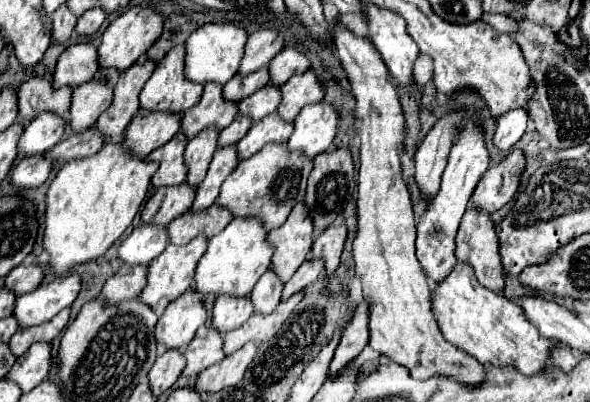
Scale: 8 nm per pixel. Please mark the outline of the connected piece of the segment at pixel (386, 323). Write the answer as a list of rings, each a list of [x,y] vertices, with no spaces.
[[[337,17],[333,19],[333,37],[337,55],[341,59],[341,65],[347,73],[353,97],[355,97],[355,109],[353,115],[359,121],[357,135],[361,139],[359,157],[359,197],[357,197],[357,235],[353,241],[353,259],[355,259],[355,277],[363,285],[361,299],[367,299],[371,303],[369,311],[369,345],[381,353],[391,357],[395,363],[405,365],[411,371],[413,379],[429,379],[435,373],[455,377],[461,383],[477,385],[483,381],[483,365],[467,355],[465,351],[459,351],[459,347],[453,347],[447,343],[435,323],[435,317],[431,313],[431,289],[427,285],[427,277],[423,269],[419,267],[419,261],[415,257],[415,219],[411,217],[411,197],[407,191],[407,185],[401,177],[401,147],[407,137],[405,129],[405,115],[401,109],[401,101],[397,95],[395,85],[389,79],[387,65],[383,63],[383,57],[371,47],[371,41],[365,35],[355,35],[351,29],[347,29]]]

